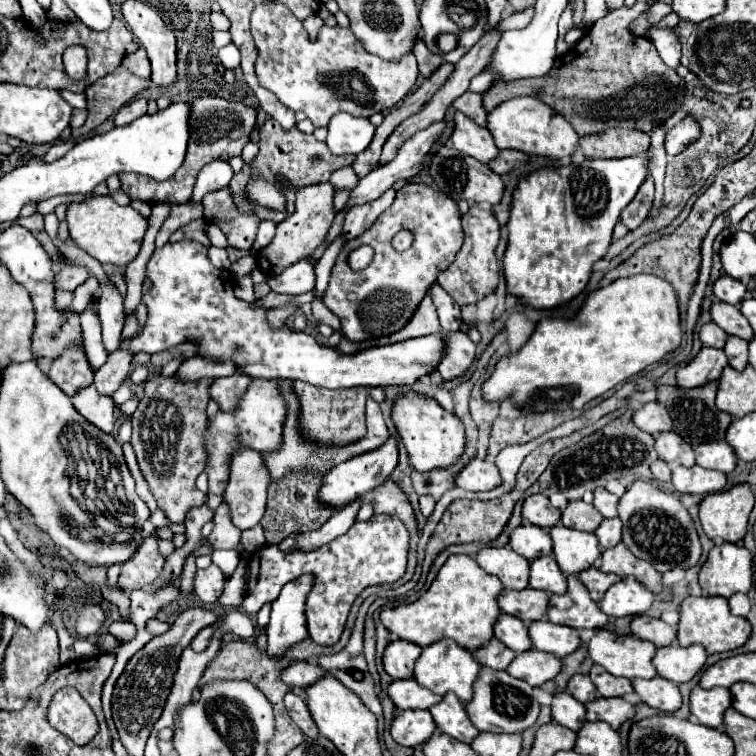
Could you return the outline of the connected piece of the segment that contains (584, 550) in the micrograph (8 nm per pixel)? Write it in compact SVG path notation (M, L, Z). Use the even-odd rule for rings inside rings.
M556 525L550 529L550 537L554 541L554 557L558 561L558 567L566 575L578 575L600 559L602 551L594 533Z

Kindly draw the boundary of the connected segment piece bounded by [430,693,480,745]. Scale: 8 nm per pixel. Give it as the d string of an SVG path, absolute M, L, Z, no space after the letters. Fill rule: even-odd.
M454 693L444 695L442 701L430 709L430 713L442 733L446 733L462 743L470 745L474 741L476 733L480 733L472 725L472 721L468 721L468 713Z

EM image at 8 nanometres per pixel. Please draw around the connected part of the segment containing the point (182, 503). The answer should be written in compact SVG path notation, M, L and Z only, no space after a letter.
M160 373L144 383L138 409L132 415L130 445L138 457L142 475L154 493L158 507L166 511L172 523L184 523L192 507L204 505L206 497L196 489L196 477L204 471L204 431L206 403L214 379L182 381L178 375L162 377Z

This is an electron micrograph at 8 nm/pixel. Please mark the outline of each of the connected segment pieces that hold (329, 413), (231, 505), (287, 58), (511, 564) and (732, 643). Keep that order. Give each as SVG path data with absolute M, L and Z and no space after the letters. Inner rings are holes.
M294 381L294 389L300 397L302 413L302 431L316 441L318 445L346 445L352 443L366 433L364 423L364 403L366 403L366 391L364 387L352 387L352 389L320 389L316 385L308 385L304 381Z
M242 449L232 457L232 473L230 473L230 481L228 481L228 487L226 487L224 495L226 495L226 503L228 503L228 509L230 509L232 523L240 531L252 529L254 525L260 523L260 519L264 515L264 509L266 509L266 489L268 489L268 485L270 485L270 475L268 475L268 469L266 469L260 453Z
M282 3L258 5L252 11L250 31L258 47L256 73L258 73L260 85L272 91L292 111L304 111L306 117L314 123L314 127L326 127L330 117L336 115L338 111L346 111L354 117L370 117L382 109L396 107L412 91L418 79L418 65L412 53L402 57L400 61L382 61L380 57L374 57L368 51L364 51L364 47L358 43L358 39L352 35L350 29L344 29L338 25L336 27L324 25L318 33L318 39L312 41L306 35L306 29L302 27L302 23Z
M484 547L476 555L476 563L490 575L496 575L506 589L526 589L528 587L528 559L512 551L510 547L494 549Z
M686 597L680 607L680 623L678 623L680 647L702 643L710 655L724 653L742 647L750 635L752 635L750 623L744 617L732 615L728 601L724 597Z

